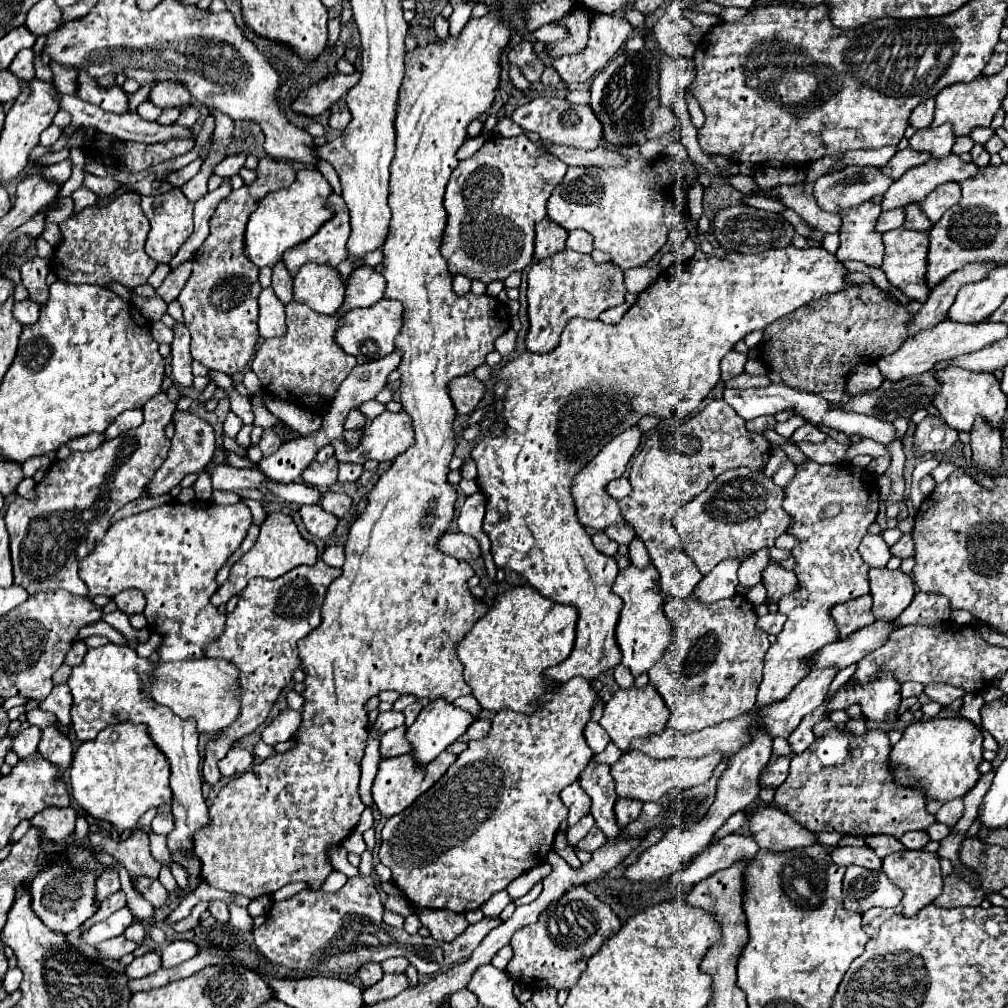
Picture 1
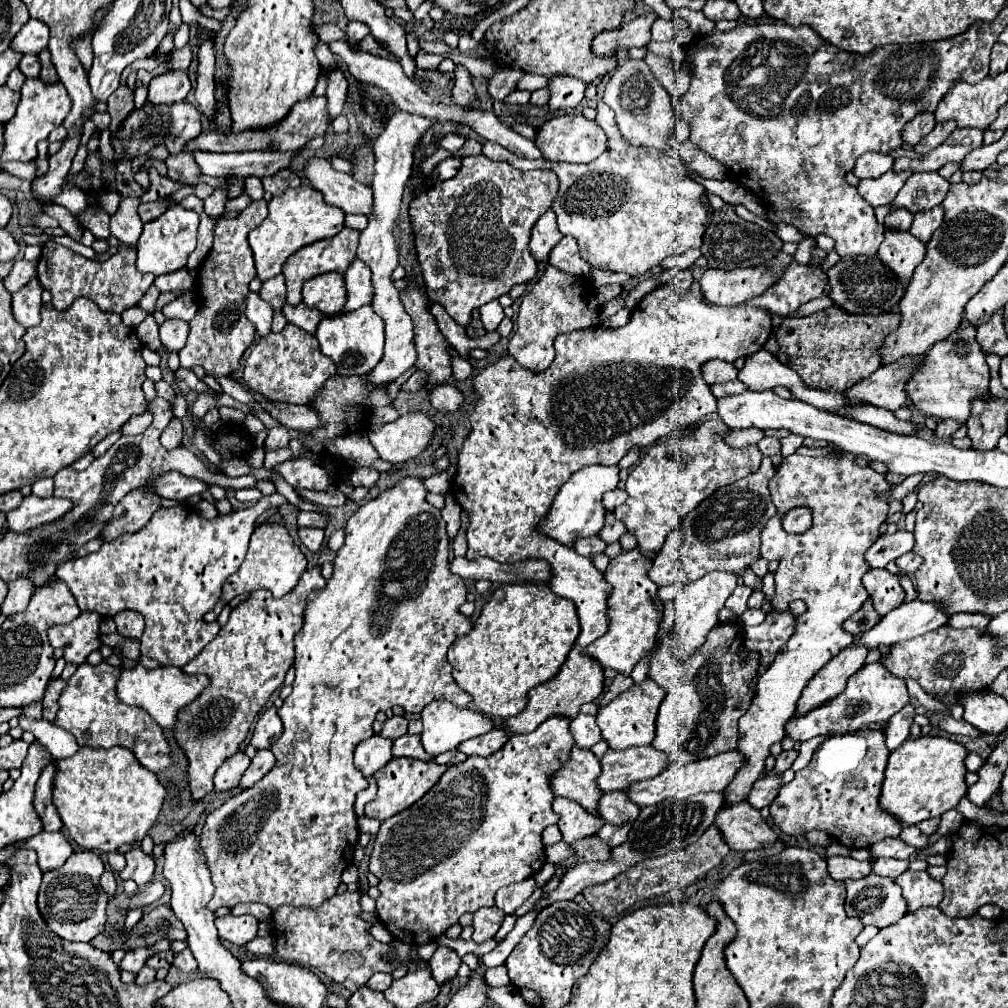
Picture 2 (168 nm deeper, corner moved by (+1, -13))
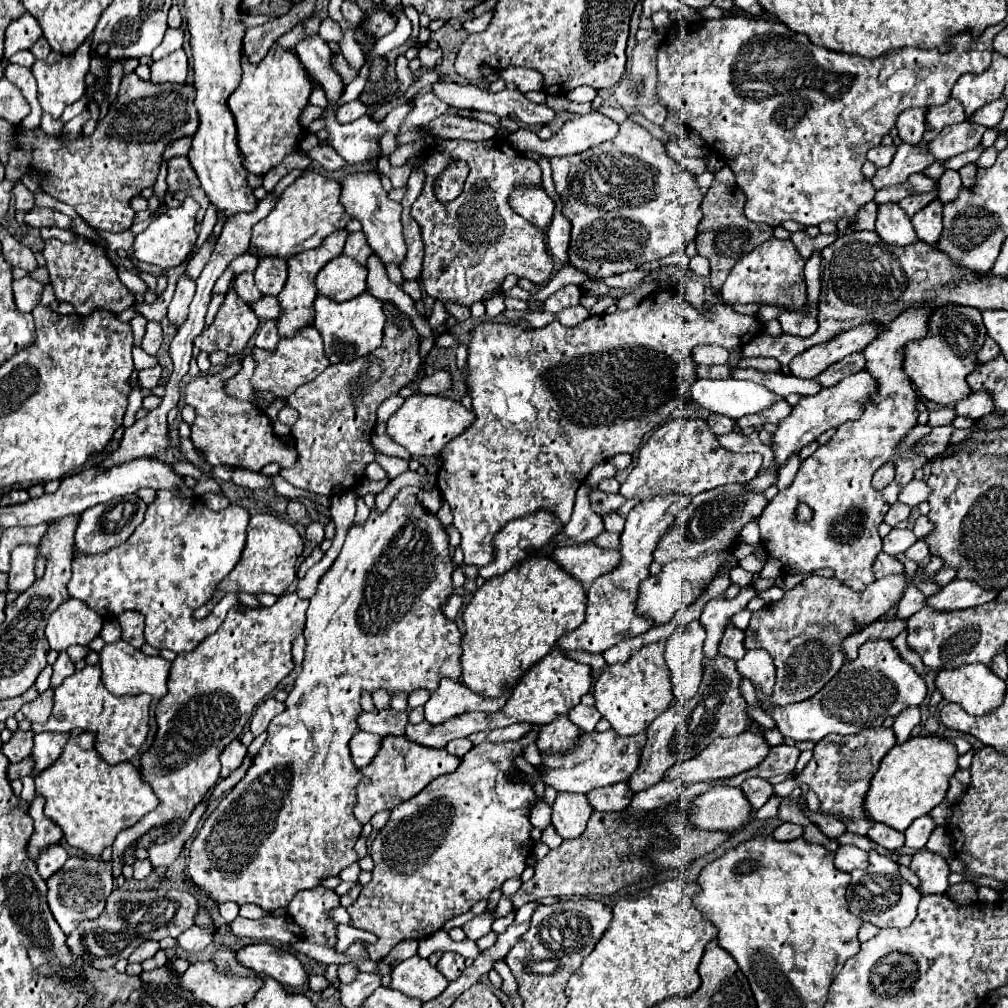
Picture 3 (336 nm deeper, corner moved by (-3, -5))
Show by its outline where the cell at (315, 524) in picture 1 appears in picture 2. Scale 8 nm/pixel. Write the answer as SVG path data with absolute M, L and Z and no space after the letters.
M299 528L299 538L311 552L317 552L323 544L323 530L321 528Z

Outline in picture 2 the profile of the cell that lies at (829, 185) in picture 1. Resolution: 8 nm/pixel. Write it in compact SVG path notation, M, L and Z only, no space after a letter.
M889 170L889 172L885 172L883 176L879 176L875 180L861 180L859 182L859 194L873 208L883 206L883 204L891 204L909 176L911 176L911 172L907 172L907 170L905 172Z

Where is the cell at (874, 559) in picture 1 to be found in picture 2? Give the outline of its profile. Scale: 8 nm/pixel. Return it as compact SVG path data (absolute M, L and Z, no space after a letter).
M907 530L885 534L867 550L867 562L871 568L885 568L889 562L913 550L913 544L915 544L915 538Z

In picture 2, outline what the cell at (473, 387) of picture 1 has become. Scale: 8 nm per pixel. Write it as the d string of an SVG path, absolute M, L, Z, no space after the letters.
M439 384L433 388L433 394L429 392L429 402L433 402L435 410L447 414L447 412L455 412L463 404L463 394L451 384Z

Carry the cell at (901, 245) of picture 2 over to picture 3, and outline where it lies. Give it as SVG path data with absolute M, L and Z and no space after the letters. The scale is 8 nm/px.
M881 204L879 206L875 232L879 234L879 238L883 242L895 244L895 246L915 244L915 240L919 240L915 236L915 230L911 228L909 216L897 204Z

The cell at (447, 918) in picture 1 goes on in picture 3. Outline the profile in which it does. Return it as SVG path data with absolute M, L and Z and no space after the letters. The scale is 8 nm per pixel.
M445 952L445 954L441 956L439 964L437 964L437 970L439 970L449 982L453 982L453 980L457 980L457 978L461 976L461 972L463 972L463 968L465 968L463 962L465 962L463 956L453 954L453 952Z

